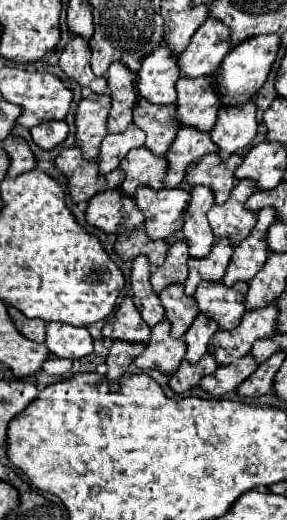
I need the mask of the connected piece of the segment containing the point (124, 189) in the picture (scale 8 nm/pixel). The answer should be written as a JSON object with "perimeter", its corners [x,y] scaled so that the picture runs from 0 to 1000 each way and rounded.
{"perimeter":[[[505,283],[449,290],[449,298],[415,313],[415,325],[436,329],[436,344],[422,352],[422,371],[443,379],[463,379],[463,367],[484,356],[526,360],[526,363],[568,363],[568,340],[575,340],[575,306],[519,298]]]}

